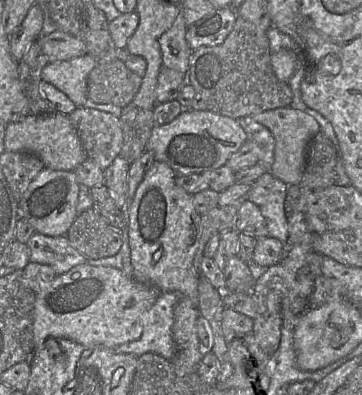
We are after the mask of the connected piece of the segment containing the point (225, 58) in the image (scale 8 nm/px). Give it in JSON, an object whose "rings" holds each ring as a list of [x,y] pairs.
{"rings":[[[238,16],[233,30],[222,44],[193,50],[187,74],[187,82],[196,92],[191,109],[239,119],[290,107],[293,100],[291,87],[276,77],[271,66],[271,54],[267,32]]]}

